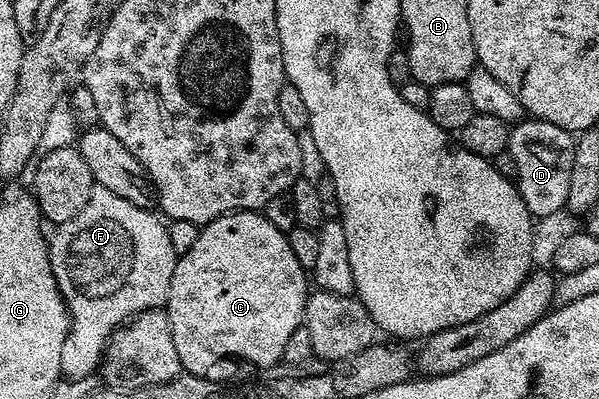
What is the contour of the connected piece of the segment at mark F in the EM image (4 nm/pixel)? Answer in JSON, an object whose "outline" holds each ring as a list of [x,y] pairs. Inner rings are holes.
{"outline":[[[94,184],[83,211],[52,231],[48,238],[51,271],[69,309],[69,334],[63,339],[61,372],[69,379],[86,377],[98,372],[114,333],[140,313],[162,308],[168,302],[171,275],[175,275],[179,255],[175,247],[171,247],[168,224],[153,209],[135,207],[135,203],[127,203],[127,199],[99,184]]]}

